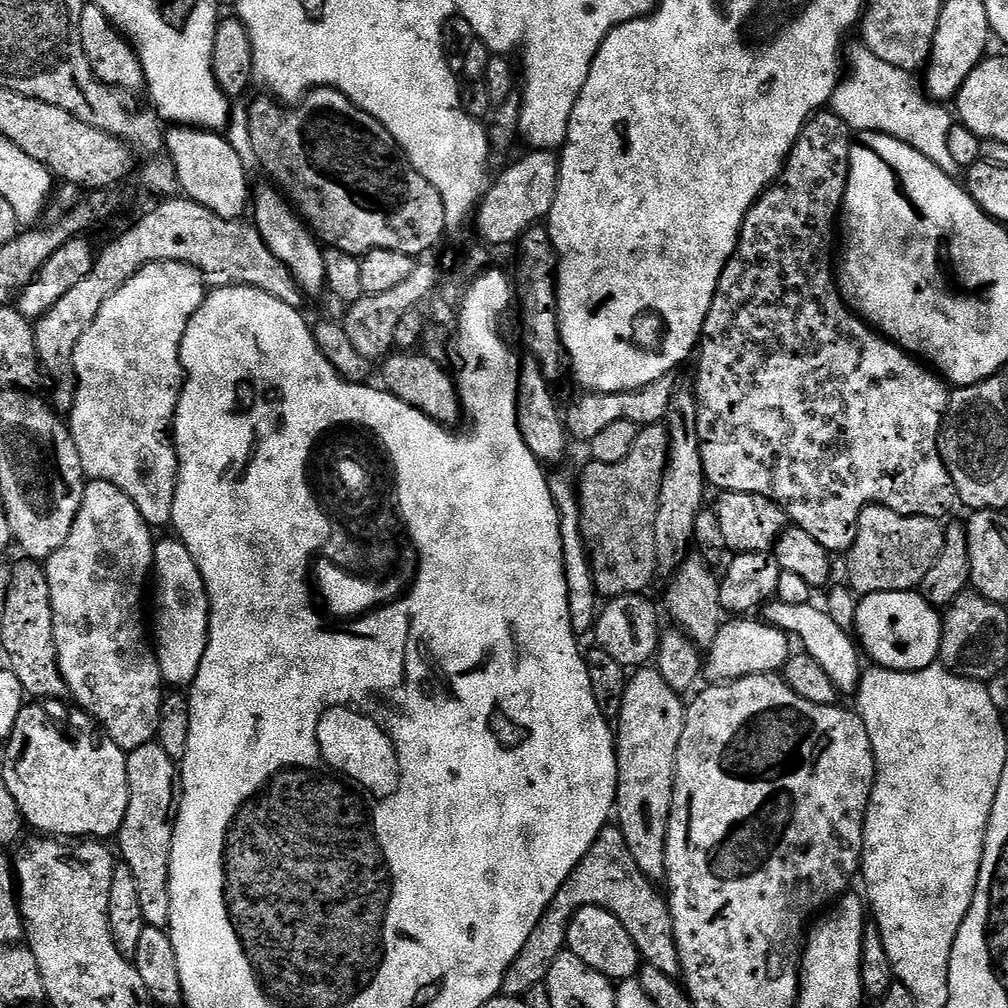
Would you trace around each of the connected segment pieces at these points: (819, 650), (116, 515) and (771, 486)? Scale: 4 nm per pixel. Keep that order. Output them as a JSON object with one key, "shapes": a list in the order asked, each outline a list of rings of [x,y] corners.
{"shapes":[[[[771,600],[763,605],[762,618],[765,623],[782,629],[790,636],[798,635],[803,651],[823,668],[837,691],[843,695],[853,695],[860,682],[862,671],[862,664],[859,664],[856,654],[858,653],[857,645],[849,633],[843,632],[836,626],[825,609],[818,608],[810,602],[804,605],[792,605]]],[[[88,480],[82,494],[81,508],[74,518],[73,528],[65,544],[46,560],[47,578],[50,588],[50,606],[53,608],[53,641],[57,648],[57,666],[68,687],[68,696],[76,699],[81,704],[83,711],[109,738],[125,753],[134,751],[138,746],[153,743],[156,735],[156,724],[160,720],[160,702],[166,695],[166,685],[160,671],[153,645],[146,635],[146,616],[140,613],[140,603],[144,600],[144,583],[149,583],[152,576],[152,559],[154,558],[154,532],[142,518],[138,506],[118,486],[114,486],[105,480]]],[[[831,110],[817,111],[815,115],[805,123],[804,129],[800,132],[800,136],[794,142],[792,153],[788,156],[787,162],[784,163],[784,169],[780,172],[780,179],[775,180],[775,182],[757,198],[752,209],[746,214],[744,224],[740,228],[740,240],[736,244],[734,254],[728,260],[728,265],[722,270],[720,281],[716,287],[716,293],[712,299],[712,305],[706,314],[704,330],[700,333],[700,342],[698,345],[700,365],[696,368],[696,388],[694,387],[694,395],[697,404],[697,432],[698,438],[700,439],[701,460],[704,463],[705,481],[707,481],[711,487],[713,484],[713,486],[716,487],[716,490],[719,490],[720,492],[745,492],[746,494],[758,494],[759,496],[770,498],[775,504],[780,505],[780,509],[788,515],[789,521],[791,521],[795,527],[806,530],[806,534],[810,534],[810,538],[814,538],[814,542],[821,544],[821,546],[830,554],[836,554],[836,552],[840,552],[840,554],[847,553],[856,537],[856,526],[860,518],[860,511],[870,504],[880,504],[882,507],[894,510],[903,516],[925,516],[931,520],[940,520],[941,518],[944,518],[944,515],[946,515],[952,507],[957,507],[958,504],[954,482],[950,478],[946,466],[941,462],[939,452],[936,450],[938,434],[940,433],[940,427],[944,421],[944,412],[948,408],[948,398],[950,395],[949,385],[945,383],[935,371],[929,370],[919,359],[913,358],[909,353],[905,352],[899,344],[893,342],[891,339],[885,338],[881,333],[869,327],[869,325],[865,323],[853,309],[849,308],[848,305],[844,303],[844,297],[840,295],[837,281],[834,279],[832,243],[834,243],[835,240],[837,243],[838,240],[838,221],[841,219],[842,209],[844,207],[844,191],[848,185],[848,159],[850,158],[853,139],[853,133],[846,126],[846,122],[842,118],[838,118],[835,112]]]]}

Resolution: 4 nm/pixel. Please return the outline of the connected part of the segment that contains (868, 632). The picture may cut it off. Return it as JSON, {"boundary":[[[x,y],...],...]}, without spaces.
{"boundary":[[[916,590],[870,594],[856,606],[854,632],[859,647],[868,651],[873,665],[895,672],[917,672],[937,663],[943,629],[941,613]]]}

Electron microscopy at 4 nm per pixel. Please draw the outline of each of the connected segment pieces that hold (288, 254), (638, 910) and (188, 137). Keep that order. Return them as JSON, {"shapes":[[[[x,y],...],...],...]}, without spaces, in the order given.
{"shapes":[[[[272,186],[267,187],[254,192],[255,228],[260,231],[266,246],[289,268],[290,274],[295,278],[297,286],[303,293],[309,297],[318,295],[320,291],[323,293],[327,278],[324,265],[325,249],[316,239],[312,229],[294,211],[291,203],[286,199],[285,193]]],[[[605,826],[598,834],[596,841],[590,846],[590,850],[581,858],[578,866],[574,866],[574,870],[566,878],[566,882],[562,882],[562,886],[554,894],[554,898],[548,903],[547,910],[534,926],[530,938],[526,938],[526,946],[522,946],[518,958],[514,958],[514,962],[506,970],[500,992],[505,996],[523,998],[533,986],[544,983],[544,976],[548,973],[554,958],[558,958],[558,954],[565,951],[568,921],[571,920],[573,912],[586,906],[601,908],[618,917],[622,926],[626,926],[626,934],[630,934],[630,938],[634,940],[634,946],[640,951],[640,959],[647,967],[662,970],[662,974],[673,978],[679,977],[680,959],[678,958],[678,946],[674,942],[672,915],[668,913],[665,897],[661,893],[659,896],[652,888],[655,888],[653,881],[643,876],[638,870],[634,858],[630,858],[628,847],[624,842],[624,835],[620,833],[619,827]]],[[[173,125],[165,131],[164,137],[165,151],[175,166],[176,180],[187,199],[228,220],[239,220],[247,208],[249,211],[245,159],[236,153],[234,146],[220,132],[209,132],[191,125]]]]}

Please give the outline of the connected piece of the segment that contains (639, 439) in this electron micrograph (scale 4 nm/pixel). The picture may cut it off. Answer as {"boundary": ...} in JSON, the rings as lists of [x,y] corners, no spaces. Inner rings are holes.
{"boundary":[[[663,423],[645,424],[634,438],[634,450],[622,458],[622,462],[607,464],[592,460],[584,468],[578,480],[580,501],[580,529],[584,535],[584,547],[591,560],[593,582],[601,597],[637,595],[643,593],[652,576],[657,573],[655,558],[655,516],[659,506],[659,488],[663,480],[668,458],[668,429]]]}

